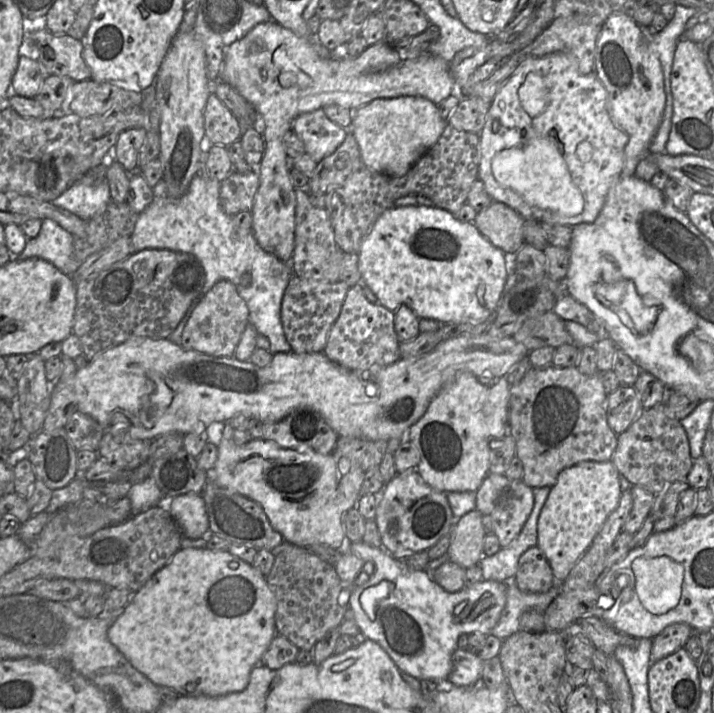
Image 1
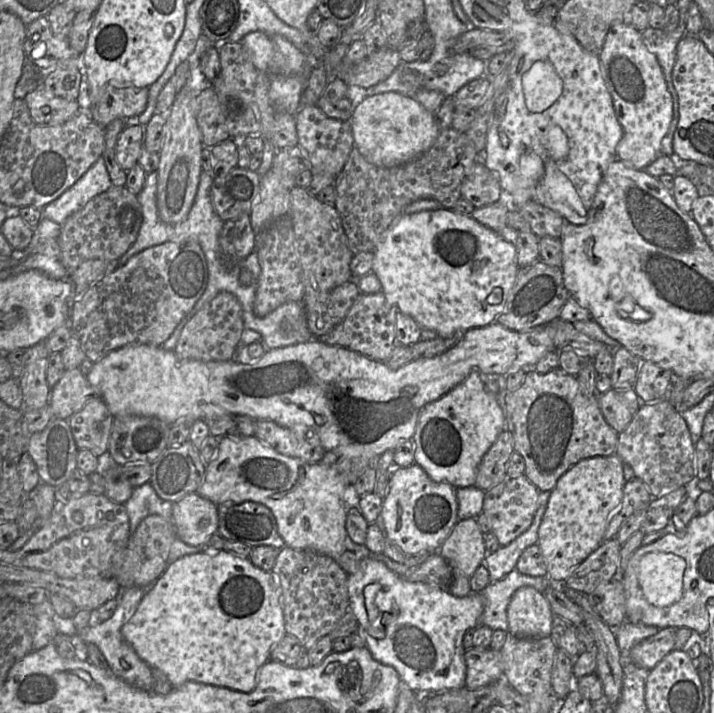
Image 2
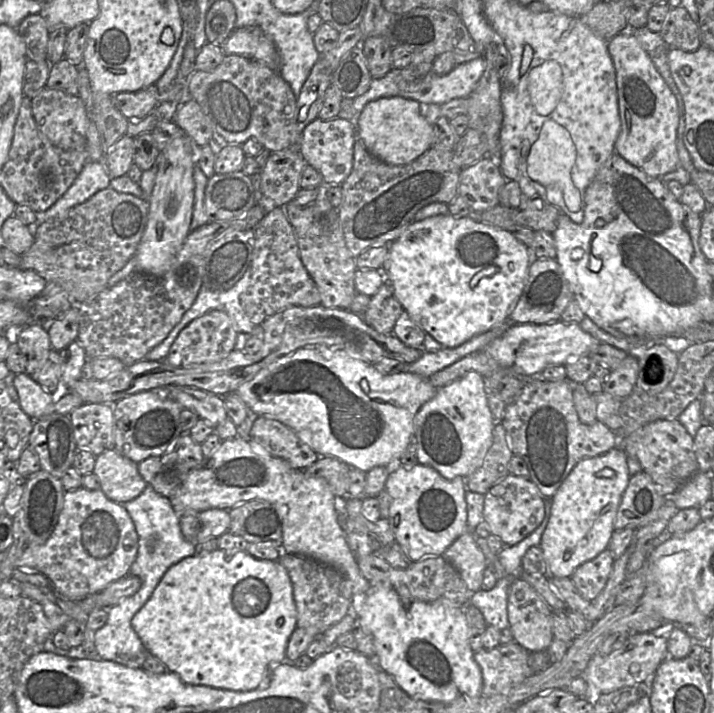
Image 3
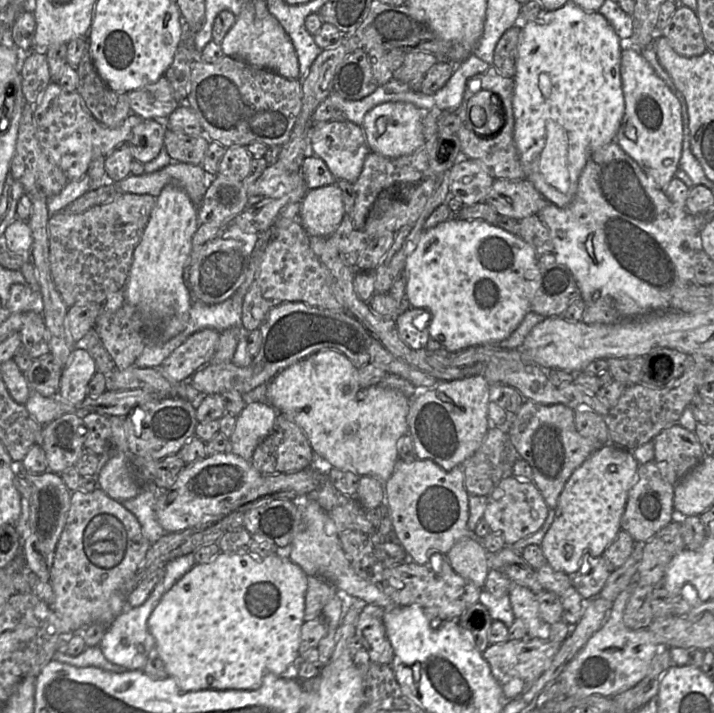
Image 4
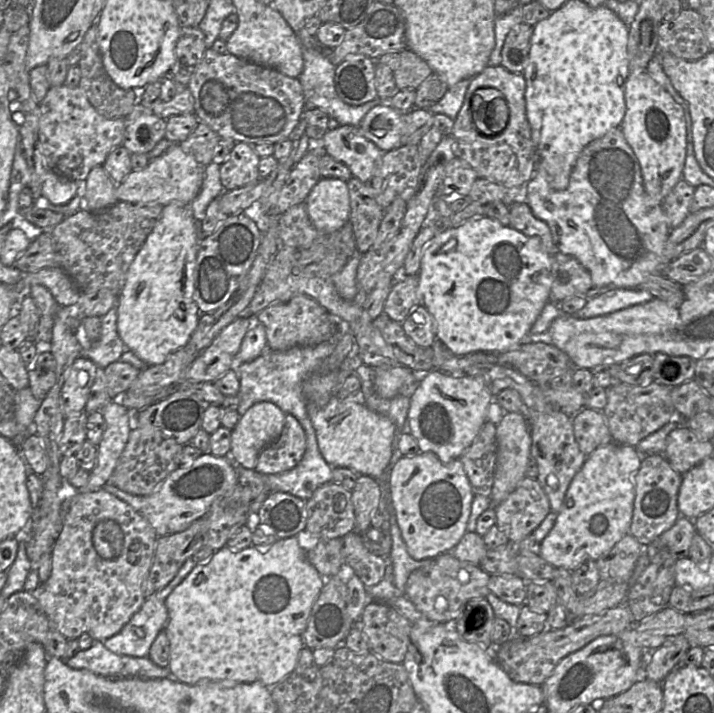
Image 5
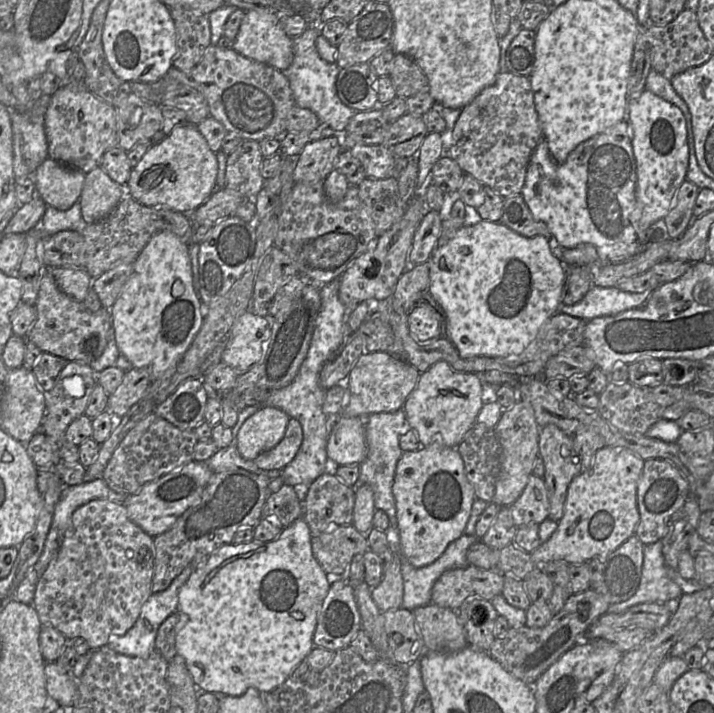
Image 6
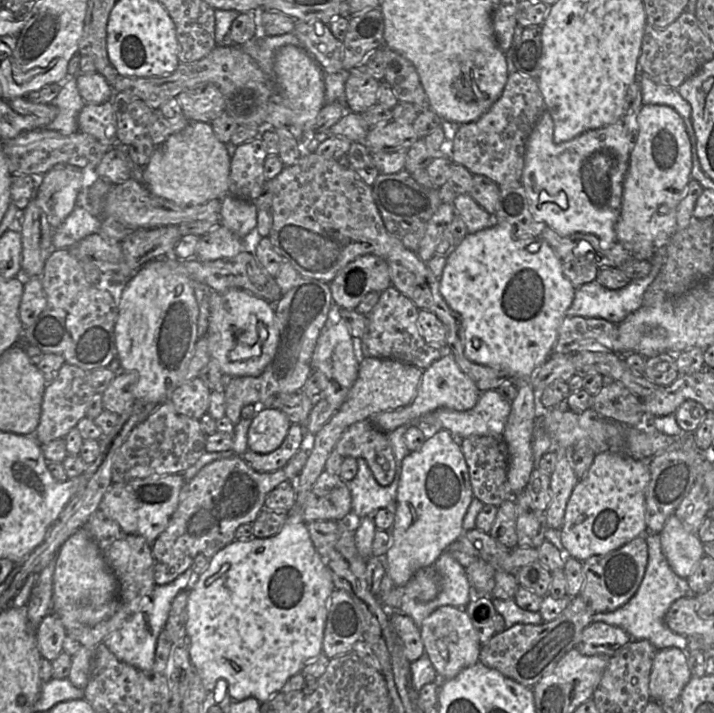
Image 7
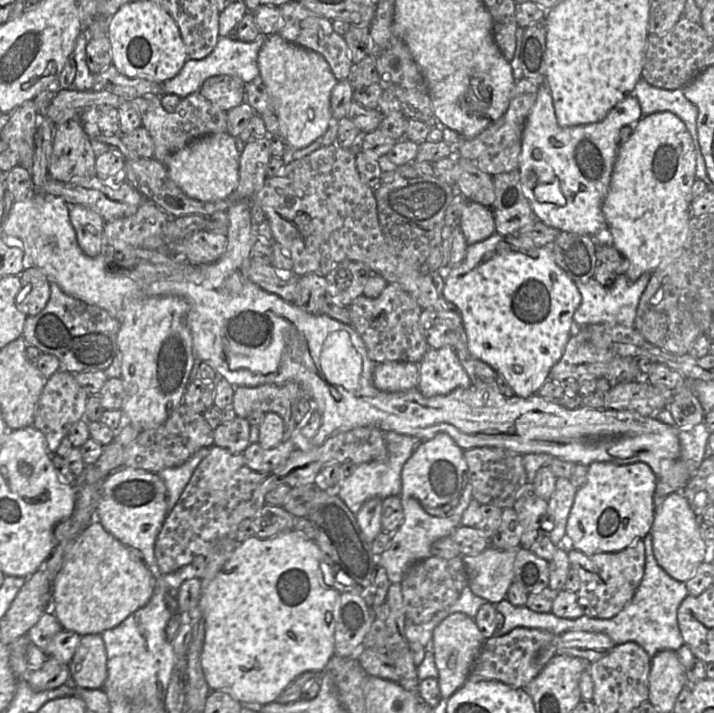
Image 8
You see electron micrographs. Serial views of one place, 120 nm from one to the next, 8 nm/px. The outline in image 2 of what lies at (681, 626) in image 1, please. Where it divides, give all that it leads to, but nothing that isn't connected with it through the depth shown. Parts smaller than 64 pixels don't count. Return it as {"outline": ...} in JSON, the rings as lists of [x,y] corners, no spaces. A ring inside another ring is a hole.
{"outline":[[[664,628],[633,646],[631,661],[646,672],[652,670],[665,656],[675,649],[676,628]]]}

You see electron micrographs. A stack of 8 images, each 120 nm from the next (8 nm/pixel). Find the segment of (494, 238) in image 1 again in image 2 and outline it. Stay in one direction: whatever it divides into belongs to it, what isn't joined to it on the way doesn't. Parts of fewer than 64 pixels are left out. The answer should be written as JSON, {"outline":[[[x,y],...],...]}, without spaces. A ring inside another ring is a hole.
{"outline":[[[499,200],[494,204],[474,209],[471,216],[478,223],[492,229],[515,245],[518,231],[507,226],[507,213],[512,208],[513,207],[506,201]]]}

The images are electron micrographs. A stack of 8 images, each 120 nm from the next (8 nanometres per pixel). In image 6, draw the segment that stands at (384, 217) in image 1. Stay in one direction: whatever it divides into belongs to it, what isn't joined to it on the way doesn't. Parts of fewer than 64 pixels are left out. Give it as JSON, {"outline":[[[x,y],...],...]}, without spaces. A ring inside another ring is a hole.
{"outline":[[[480,220],[474,224],[463,225],[456,235],[442,246],[437,246],[429,259],[429,287],[428,291],[442,309],[444,316],[444,335],[455,346],[462,358],[486,356],[492,358],[506,358],[521,354],[528,345],[537,337],[540,328],[562,306],[563,288],[566,280],[566,266],[561,261],[557,247],[551,238],[542,235],[525,237],[505,226],[501,222]]]}

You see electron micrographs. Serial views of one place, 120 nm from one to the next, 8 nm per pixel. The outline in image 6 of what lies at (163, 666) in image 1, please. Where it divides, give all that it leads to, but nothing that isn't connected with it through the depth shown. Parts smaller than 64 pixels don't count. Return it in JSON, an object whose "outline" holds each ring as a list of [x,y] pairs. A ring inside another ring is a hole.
{"outline":[[[300,517],[272,541],[224,544],[181,587],[176,652],[185,659],[200,693],[238,697],[254,687],[266,695],[281,686],[308,657],[314,648],[317,615],[330,588],[327,574],[312,553],[311,537],[309,526]]]}

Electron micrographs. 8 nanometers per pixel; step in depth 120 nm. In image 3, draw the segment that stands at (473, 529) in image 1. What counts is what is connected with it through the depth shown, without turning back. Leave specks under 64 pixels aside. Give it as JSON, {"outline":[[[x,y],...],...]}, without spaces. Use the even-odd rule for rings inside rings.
{"outline":[[[472,530],[459,536],[446,549],[443,557],[456,568],[470,592],[480,590],[487,566]]]}

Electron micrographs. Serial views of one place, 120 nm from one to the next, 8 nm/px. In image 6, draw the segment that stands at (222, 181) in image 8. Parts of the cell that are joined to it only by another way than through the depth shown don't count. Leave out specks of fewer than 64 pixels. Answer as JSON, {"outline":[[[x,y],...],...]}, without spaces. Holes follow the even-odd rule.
{"outline":[[[196,125],[175,128],[160,142],[152,145],[132,168],[125,184],[126,195],[144,206],[162,206],[189,214],[200,207],[214,192],[218,174],[213,152]]]}

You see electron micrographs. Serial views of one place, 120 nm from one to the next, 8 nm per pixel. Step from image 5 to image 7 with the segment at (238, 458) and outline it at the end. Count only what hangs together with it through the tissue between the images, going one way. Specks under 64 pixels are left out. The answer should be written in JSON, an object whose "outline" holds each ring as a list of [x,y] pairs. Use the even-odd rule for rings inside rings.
{"outline":[[[262,408],[252,419],[247,432],[248,449],[268,454],[283,443],[292,423],[285,413],[274,408]]]}

